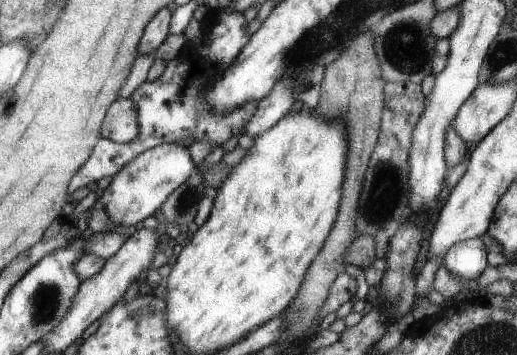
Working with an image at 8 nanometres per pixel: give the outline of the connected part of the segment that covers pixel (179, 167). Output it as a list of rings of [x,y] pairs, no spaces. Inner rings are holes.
[[[174,143],[156,145],[128,161],[118,173],[114,173],[94,204],[100,206],[109,222],[116,227],[134,227],[140,220],[152,215],[166,197],[192,174],[194,166],[187,147]]]

